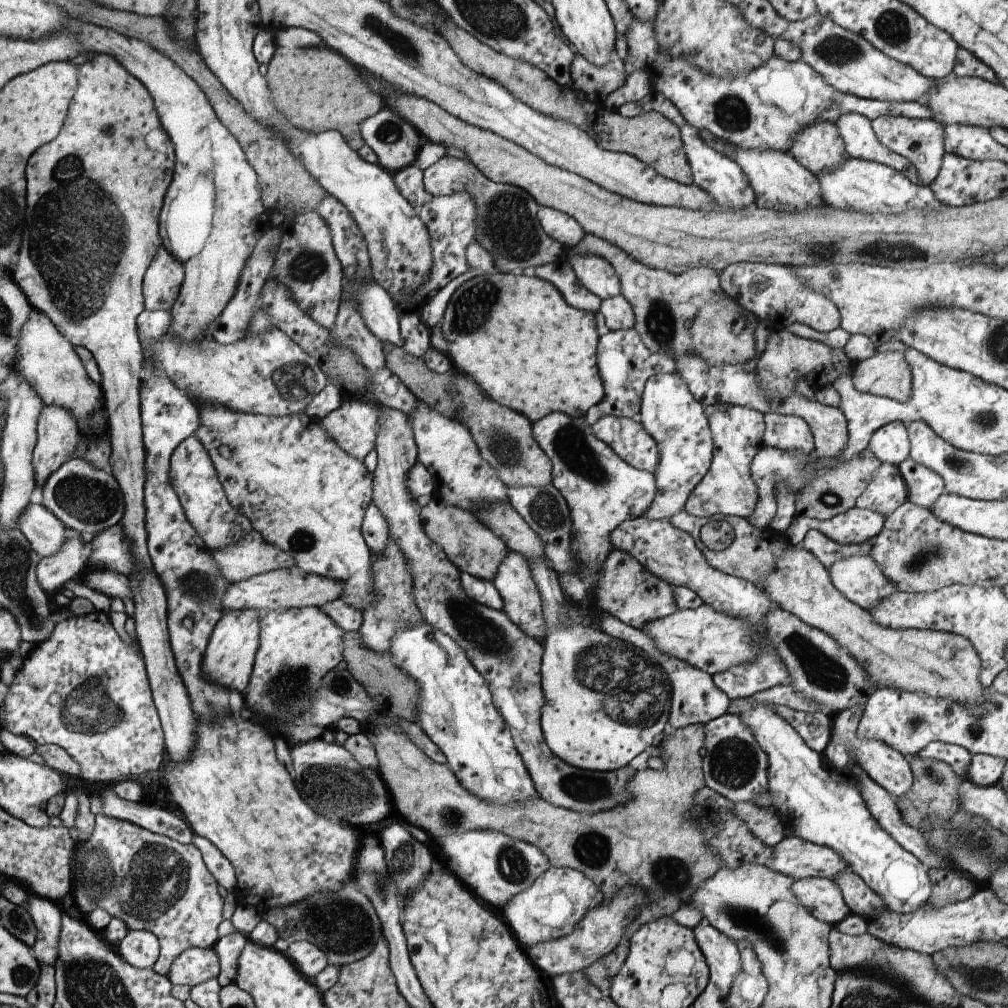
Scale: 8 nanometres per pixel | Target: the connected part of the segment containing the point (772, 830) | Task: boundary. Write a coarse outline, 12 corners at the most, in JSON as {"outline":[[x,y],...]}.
{"outline":[[734,802],[734,813],[762,844],[786,838],[780,812]]}

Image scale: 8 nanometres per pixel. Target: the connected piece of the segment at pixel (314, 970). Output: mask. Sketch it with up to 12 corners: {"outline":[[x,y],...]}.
{"outline":[[307,941],[290,943],[286,956],[306,979],[330,966],[326,954]]}

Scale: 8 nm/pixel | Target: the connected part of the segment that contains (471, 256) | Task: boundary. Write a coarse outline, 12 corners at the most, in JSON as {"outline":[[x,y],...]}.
{"outline":[[449,156],[423,171],[426,192],[466,190],[478,206],[471,270],[419,312],[430,330],[478,272],[512,273],[564,256],[524,189]]}

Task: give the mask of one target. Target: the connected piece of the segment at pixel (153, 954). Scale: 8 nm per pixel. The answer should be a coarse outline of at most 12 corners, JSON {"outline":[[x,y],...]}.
{"outline":[[129,931],[119,945],[138,969],[153,968],[159,939],[152,932]]}

